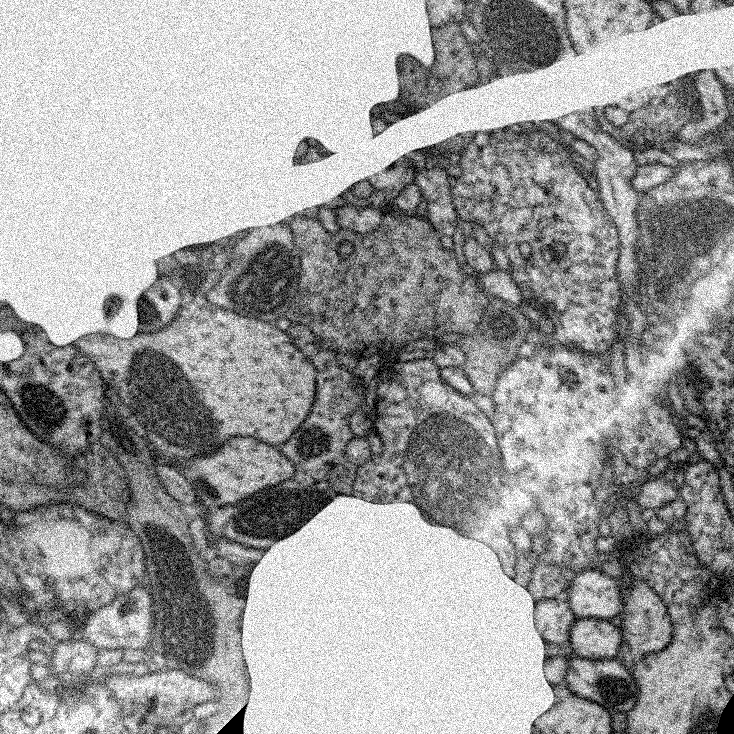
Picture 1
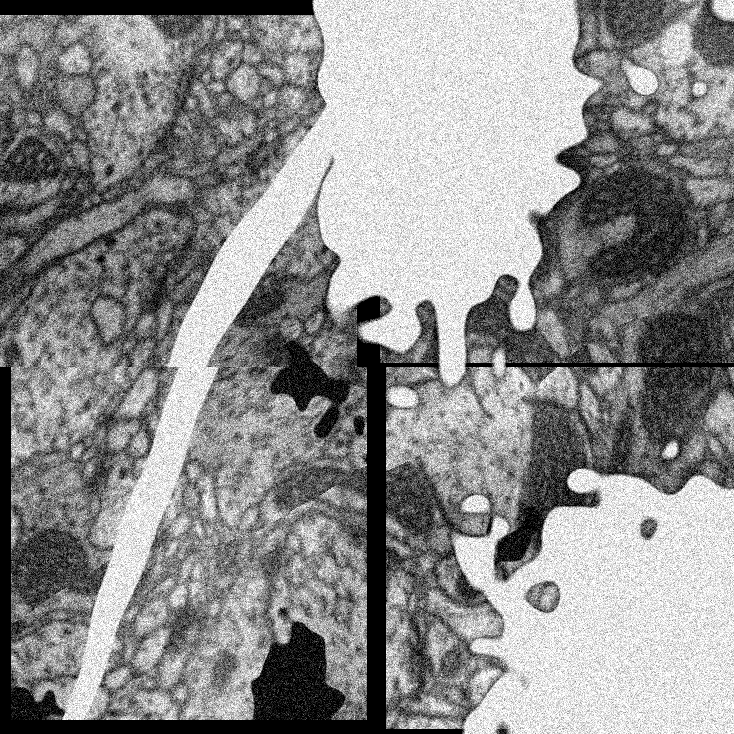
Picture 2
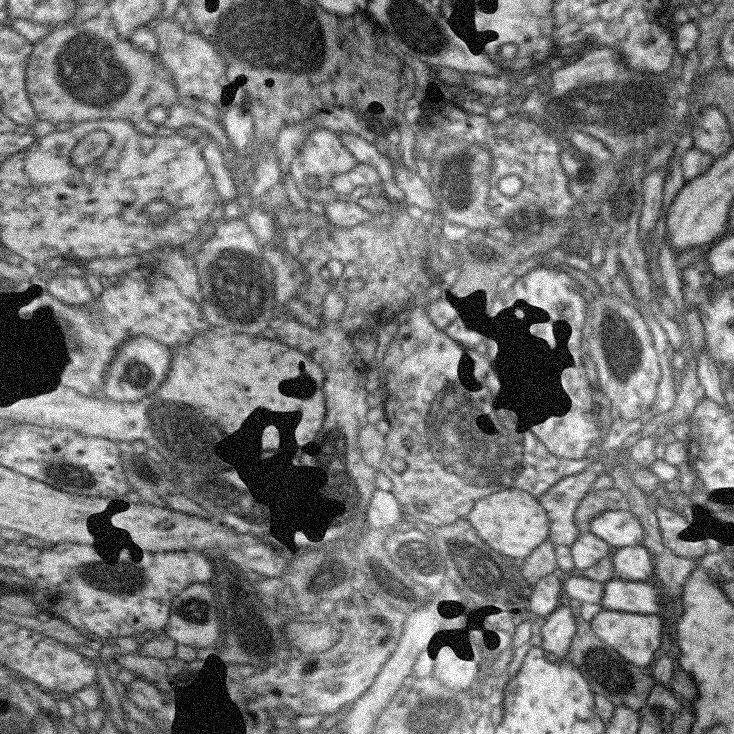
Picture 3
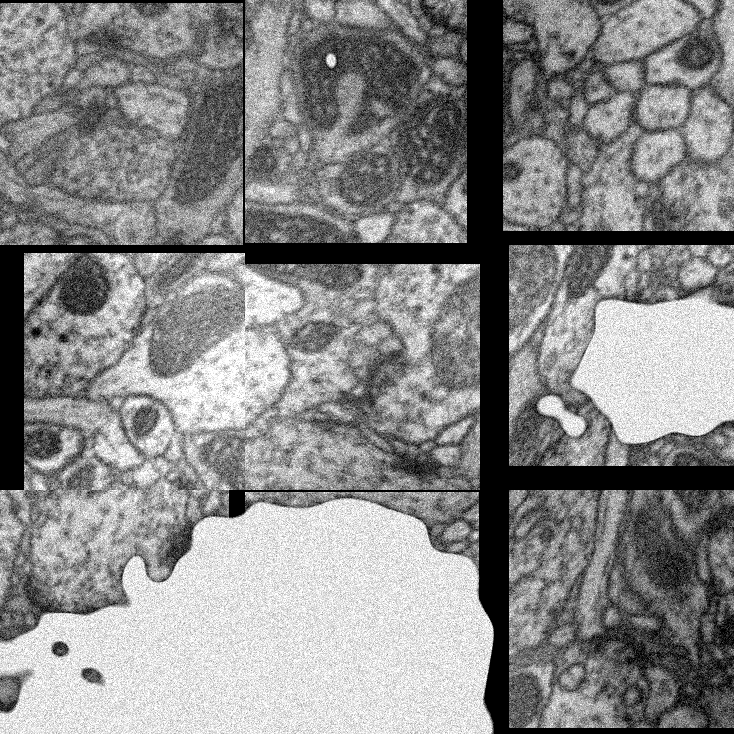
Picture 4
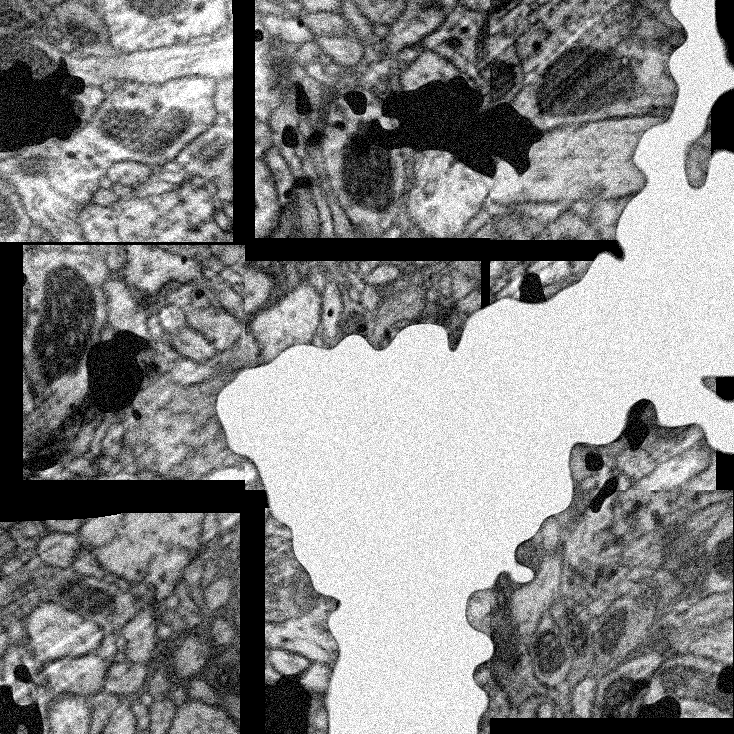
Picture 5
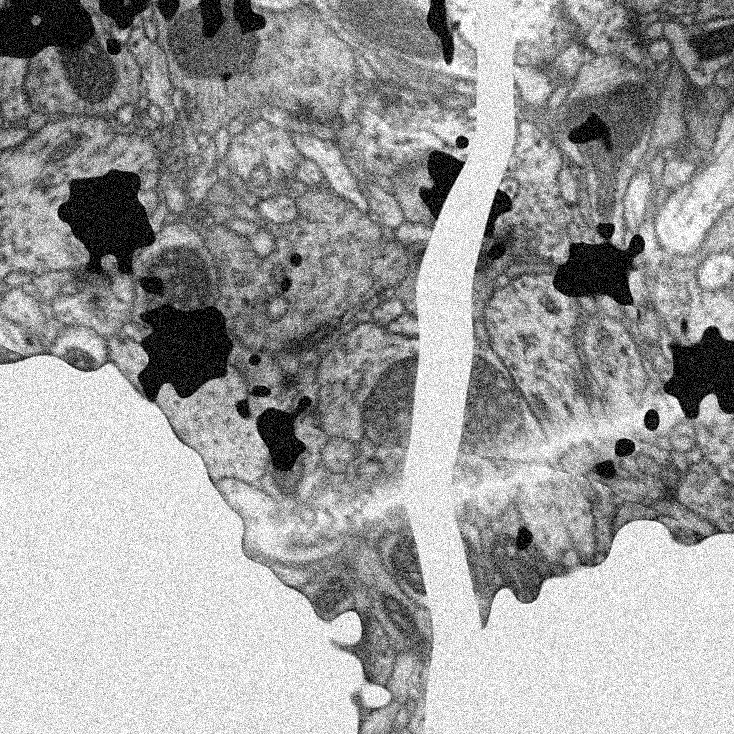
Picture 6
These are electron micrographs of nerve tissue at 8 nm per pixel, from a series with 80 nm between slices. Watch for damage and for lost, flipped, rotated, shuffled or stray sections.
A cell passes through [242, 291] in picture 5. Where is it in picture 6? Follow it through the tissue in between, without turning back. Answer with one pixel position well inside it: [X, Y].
[277, 151]

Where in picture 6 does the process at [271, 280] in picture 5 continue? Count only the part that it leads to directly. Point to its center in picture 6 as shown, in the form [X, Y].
[716, 272]

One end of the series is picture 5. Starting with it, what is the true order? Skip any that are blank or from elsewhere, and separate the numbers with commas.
5, 3, 6, 1, 4, 2

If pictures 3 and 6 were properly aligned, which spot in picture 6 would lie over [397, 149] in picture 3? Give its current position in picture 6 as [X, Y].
[345, 143]

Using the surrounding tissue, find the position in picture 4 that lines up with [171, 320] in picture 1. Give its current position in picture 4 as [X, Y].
[171, 413]

